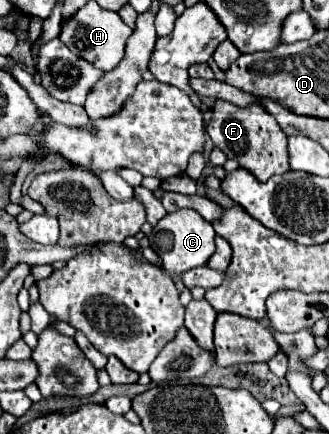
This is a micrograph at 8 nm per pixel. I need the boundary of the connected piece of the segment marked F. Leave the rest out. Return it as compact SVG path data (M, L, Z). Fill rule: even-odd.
M217 100L213 108L213 116L207 124L207 134L211 136L213 144L225 152L227 158L235 158L241 168L249 170L257 180L267 182L275 174L285 174L289 170L289 158L287 158L287 136L263 110L261 104L251 104L249 108L239 108L231 102Z

